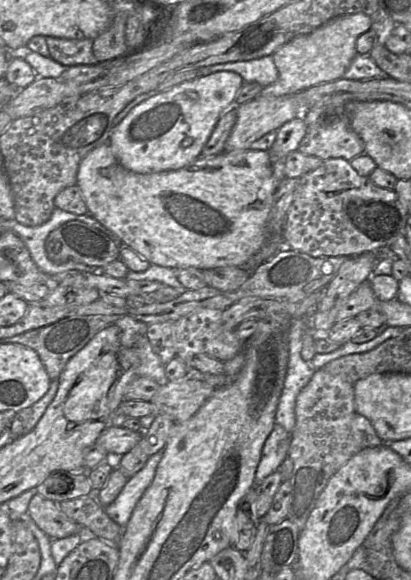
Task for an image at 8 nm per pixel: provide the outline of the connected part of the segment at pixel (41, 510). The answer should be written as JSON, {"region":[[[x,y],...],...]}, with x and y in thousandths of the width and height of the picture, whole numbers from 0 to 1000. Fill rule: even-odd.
{"region":[[[88,850],[68,872],[66,886],[122,929],[158,928],[207,919],[200,907],[168,895],[146,878],[144,867]]]}

